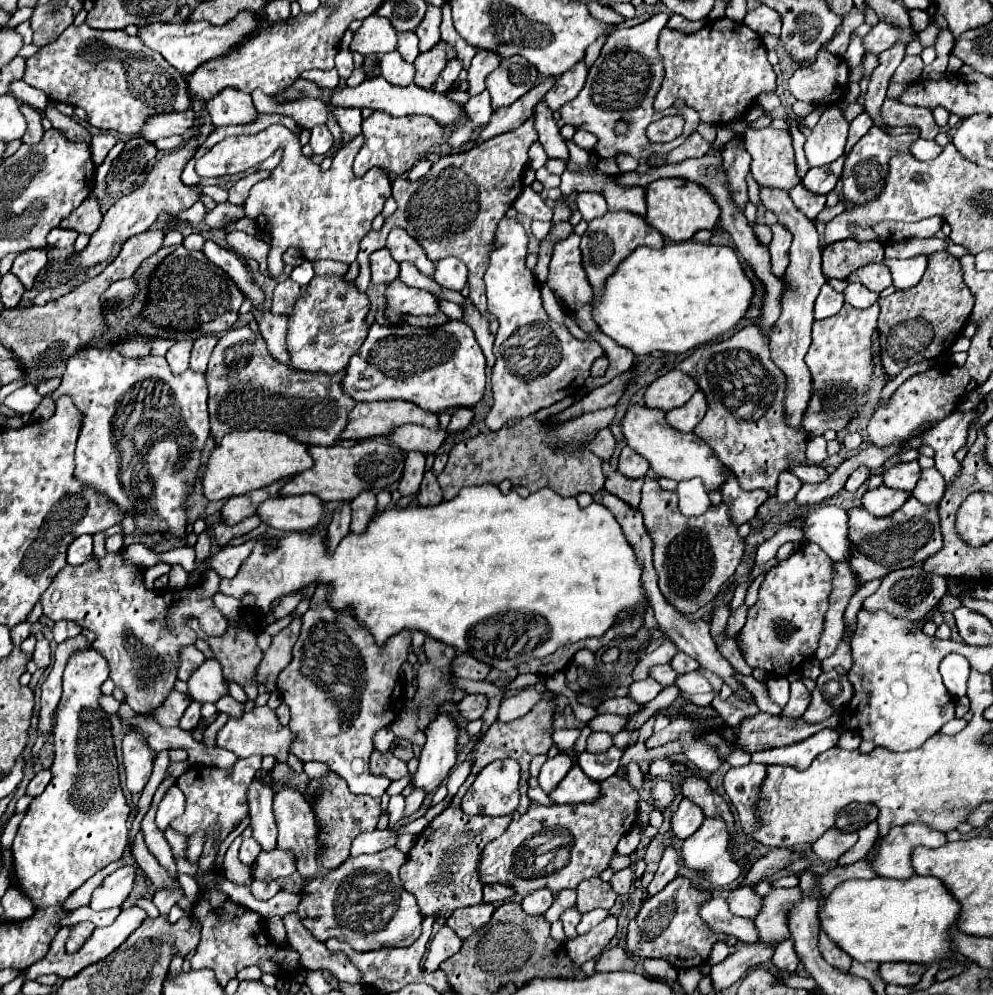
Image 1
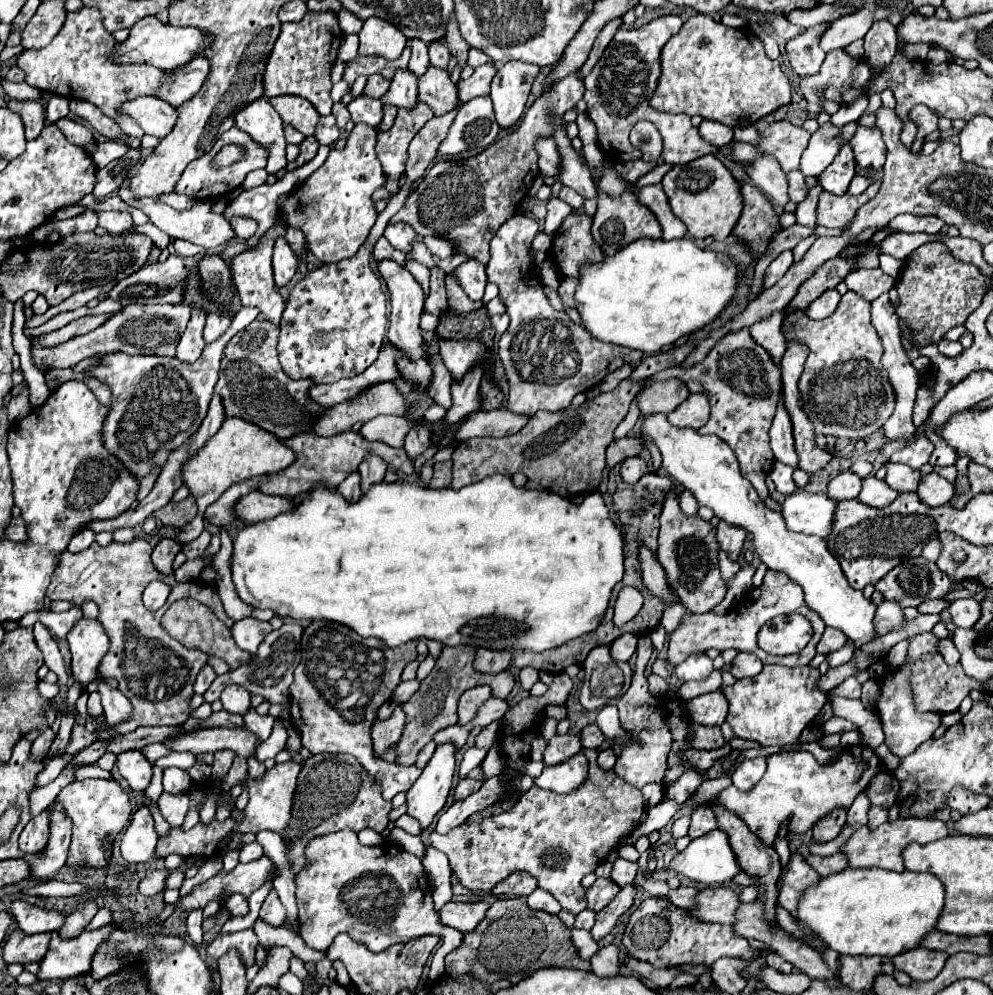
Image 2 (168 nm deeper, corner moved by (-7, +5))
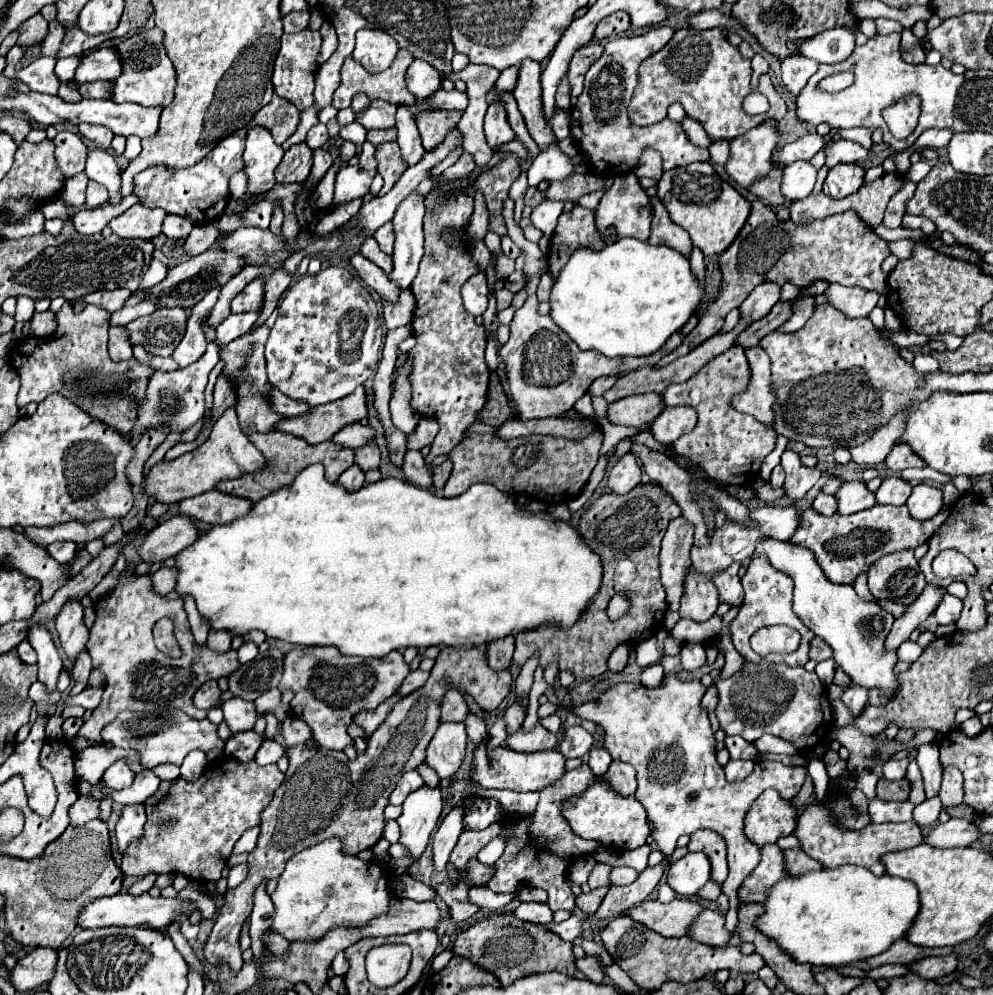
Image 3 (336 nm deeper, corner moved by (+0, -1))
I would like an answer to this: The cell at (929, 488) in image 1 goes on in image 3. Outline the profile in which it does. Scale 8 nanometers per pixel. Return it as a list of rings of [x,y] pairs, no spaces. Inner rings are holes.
[[[916,485],[912,489],[912,495],[906,501],[906,507],[908,507],[910,515],[918,521],[932,519],[944,507],[942,491],[928,487],[928,485]]]

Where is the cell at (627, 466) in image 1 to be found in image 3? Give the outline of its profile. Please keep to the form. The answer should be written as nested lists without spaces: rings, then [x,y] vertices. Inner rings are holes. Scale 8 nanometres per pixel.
[[[626,453],[608,473],[608,487],[614,491],[614,493],[628,493],[630,489],[634,489],[638,483],[640,483],[640,475],[642,475],[642,469],[636,461],[634,455]]]

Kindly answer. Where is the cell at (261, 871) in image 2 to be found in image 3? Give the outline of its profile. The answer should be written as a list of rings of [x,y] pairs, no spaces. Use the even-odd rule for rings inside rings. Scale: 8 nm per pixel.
[[[150,893],[144,895],[112,895],[112,897],[102,897],[100,901],[92,901],[82,909],[82,915],[78,917],[78,925],[86,929],[96,929],[96,927],[138,927],[138,925],[150,925],[152,929],[164,929],[170,923],[178,923],[180,919],[190,917],[196,907],[192,907],[192,901],[188,899],[164,899],[164,897],[152,897]]]

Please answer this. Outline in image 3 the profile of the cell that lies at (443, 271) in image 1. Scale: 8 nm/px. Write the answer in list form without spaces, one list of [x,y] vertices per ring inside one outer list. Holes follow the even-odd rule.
[[[484,273],[472,275],[464,285],[462,285],[462,301],[468,313],[472,315],[482,315],[488,307],[488,283]]]

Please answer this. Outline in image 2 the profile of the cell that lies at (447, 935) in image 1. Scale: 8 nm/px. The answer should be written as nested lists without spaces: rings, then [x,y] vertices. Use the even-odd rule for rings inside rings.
[[[345,829],[309,841],[305,847],[305,857],[309,865],[295,875],[295,897],[299,907],[301,937],[311,949],[325,953],[337,933],[347,931],[355,941],[361,941],[371,951],[379,953],[405,939],[407,933],[403,931],[413,931],[413,915],[417,915],[415,931],[421,931],[421,935],[441,937],[441,947],[431,961],[429,979],[437,979],[445,971],[443,961],[447,953],[461,943],[463,933],[439,923],[433,909],[431,885],[421,861],[415,855],[395,843],[365,847],[359,843],[355,831]]]

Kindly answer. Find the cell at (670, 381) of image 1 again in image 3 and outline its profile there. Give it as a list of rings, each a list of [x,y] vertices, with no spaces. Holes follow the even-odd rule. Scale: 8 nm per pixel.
[[[660,393],[646,395],[630,395],[622,401],[608,405],[608,419],[614,425],[640,427],[644,423],[652,423],[664,409],[664,399]]]

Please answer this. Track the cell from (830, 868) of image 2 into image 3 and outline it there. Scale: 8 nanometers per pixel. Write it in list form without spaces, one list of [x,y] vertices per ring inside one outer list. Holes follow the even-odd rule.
[[[788,849],[784,851],[784,859],[786,859],[786,865],[788,865],[788,871],[790,875],[804,875],[804,873],[810,873],[810,871],[820,871],[822,869],[822,863],[820,861],[814,861],[812,857],[808,857],[806,853],[798,851],[798,849]]]

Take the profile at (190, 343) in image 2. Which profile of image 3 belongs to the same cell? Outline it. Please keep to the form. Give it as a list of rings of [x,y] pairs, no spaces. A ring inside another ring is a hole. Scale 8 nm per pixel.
[[[216,287],[216,289],[208,291],[206,297],[192,307],[188,323],[186,323],[186,335],[172,353],[172,359],[178,363],[178,367],[192,365],[206,351],[206,335],[204,335],[204,329],[202,329],[202,321],[210,313],[210,309],[216,305],[220,289],[222,287]]]

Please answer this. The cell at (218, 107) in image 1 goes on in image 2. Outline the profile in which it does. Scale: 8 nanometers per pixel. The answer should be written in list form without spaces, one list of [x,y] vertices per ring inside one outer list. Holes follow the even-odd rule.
[[[259,99],[245,109],[241,109],[235,117],[235,125],[249,133],[255,143],[267,149],[267,167],[265,171],[269,175],[275,175],[279,169],[287,165],[285,159],[285,133],[283,133],[283,121],[273,111],[267,99]]]

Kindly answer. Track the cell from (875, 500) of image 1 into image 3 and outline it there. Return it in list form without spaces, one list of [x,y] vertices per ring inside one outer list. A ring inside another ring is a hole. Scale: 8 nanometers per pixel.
[[[846,481],[838,491],[838,513],[850,515],[864,509],[870,509],[876,505],[876,497],[872,491],[868,491],[864,481]]]

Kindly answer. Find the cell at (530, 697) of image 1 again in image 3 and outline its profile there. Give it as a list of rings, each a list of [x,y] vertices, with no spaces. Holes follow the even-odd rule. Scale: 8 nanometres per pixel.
[[[440,723],[436,735],[428,745],[426,763],[446,779],[452,777],[462,761],[466,749],[466,725],[464,723]]]

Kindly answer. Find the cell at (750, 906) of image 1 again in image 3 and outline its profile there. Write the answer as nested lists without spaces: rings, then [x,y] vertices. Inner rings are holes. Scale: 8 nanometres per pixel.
[[[676,897],[670,903],[644,901],[638,907],[630,909],[628,915],[634,921],[640,921],[650,929],[662,933],[664,937],[684,937],[694,927],[702,911],[704,907],[698,901]]]

